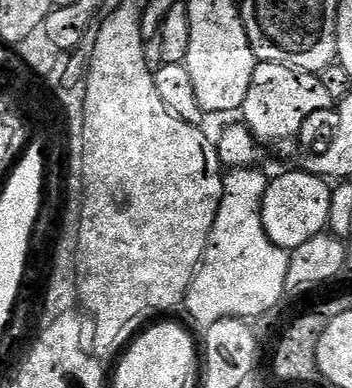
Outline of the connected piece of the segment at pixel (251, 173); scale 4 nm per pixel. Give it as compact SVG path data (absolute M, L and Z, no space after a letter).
M258 167L231 169L223 176L222 198L206 244L206 253L184 302L184 309L201 327L209 327L229 317L258 317L276 308L282 297L287 296L290 254L272 243L264 231L262 204L268 177L260 170Z

